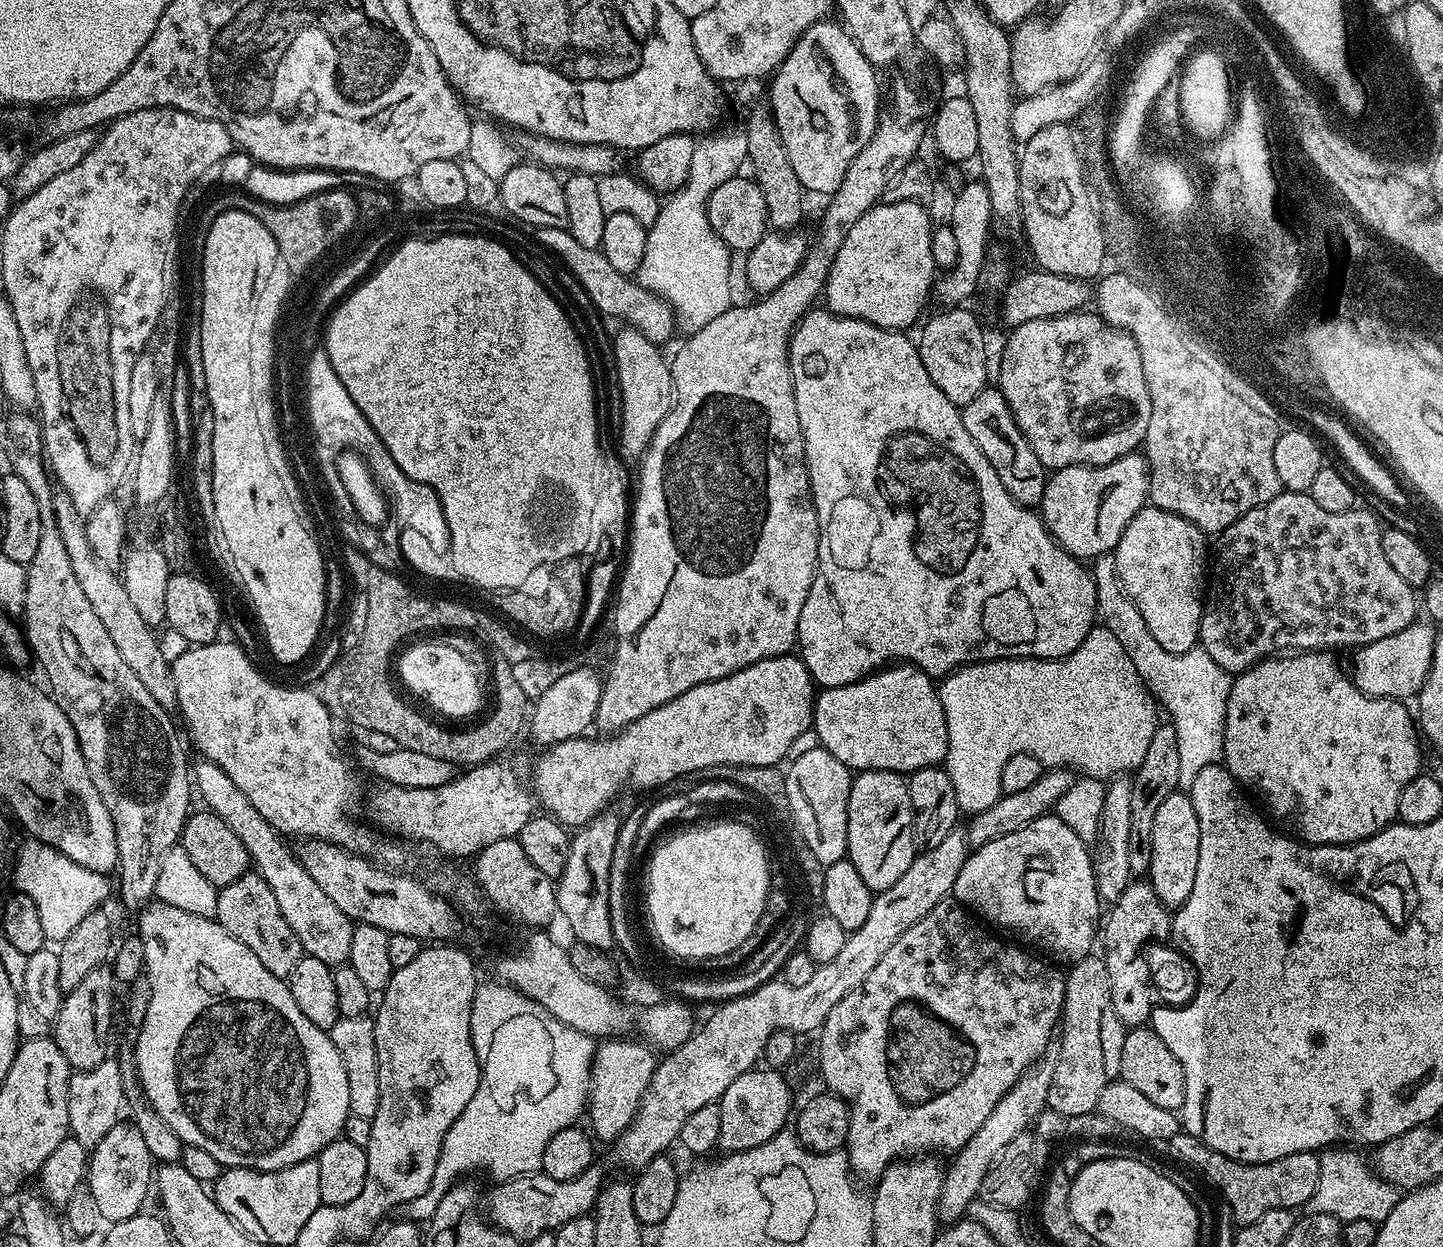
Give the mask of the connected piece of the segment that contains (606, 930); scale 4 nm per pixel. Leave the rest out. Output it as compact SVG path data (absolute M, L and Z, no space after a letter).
M603 812L583 828L575 829L566 866L555 881L556 911L561 917L565 916L568 919L568 928L576 935L575 939L586 946L605 950L611 949L614 944L608 909L608 879L615 838L621 823L621 817L615 816L614 812Z

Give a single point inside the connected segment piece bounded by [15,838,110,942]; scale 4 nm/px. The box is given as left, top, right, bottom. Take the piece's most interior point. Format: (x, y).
(65, 893)

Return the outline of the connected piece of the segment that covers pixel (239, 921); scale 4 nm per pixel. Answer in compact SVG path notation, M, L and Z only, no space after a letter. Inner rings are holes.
M249 870L238 882L230 882L218 891L218 910L215 917L224 929L242 946L250 946L254 954L258 954L258 962L270 970L270 974L287 978L292 975L294 966L306 955L302 942L298 942L298 934L290 930L290 922L278 908L278 898L274 898L274 890L255 871Z

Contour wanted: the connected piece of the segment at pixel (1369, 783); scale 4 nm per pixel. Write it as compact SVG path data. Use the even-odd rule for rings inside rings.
M1300 650L1295 654L1277 654L1267 660L1261 660L1259 664L1247 668L1233 679L1230 698L1226 702L1223 767L1228 769L1237 784L1245 789L1253 788L1264 799L1265 806L1272 811L1271 819L1277 825L1285 824L1280 826L1305 844L1357 844L1360 840L1370 838L1375 832L1381 832L1396 820L1398 798L1406 782L1410 782L1422 772L1420 768L1422 740L1418 735L1413 713L1411 716L1407 706L1404 705L1407 703L1396 698L1368 696L1365 692L1359 692L1352 683L1349 673L1345 669L1343 672L1332 656L1335 655L1328 650Z

